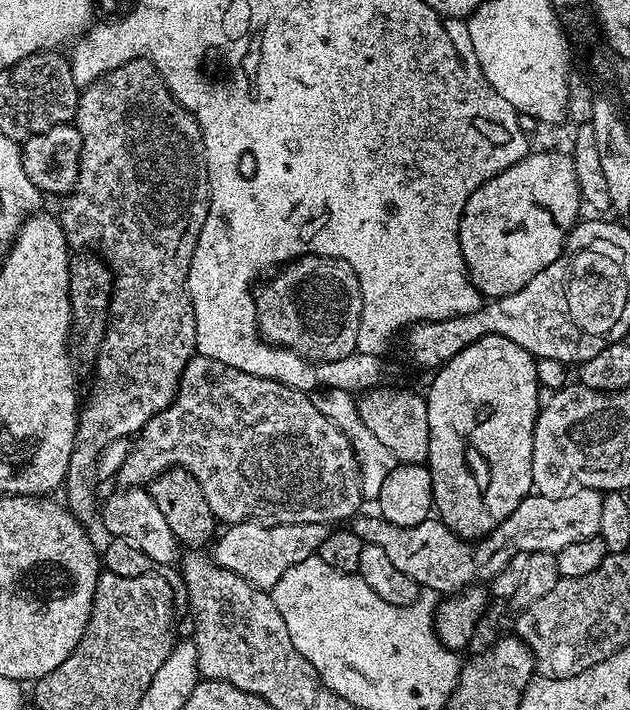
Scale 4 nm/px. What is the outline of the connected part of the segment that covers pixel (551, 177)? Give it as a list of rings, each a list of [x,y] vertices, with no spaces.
[[[529,151],[514,166],[502,170],[494,178],[490,178],[470,198],[464,207],[460,219],[460,249],[462,258],[468,267],[468,277],[472,279],[472,287],[481,297],[495,298],[514,294],[534,278],[550,262],[564,254],[564,241],[581,219],[582,201],[580,187],[576,181],[576,171],[571,155],[560,152]]]

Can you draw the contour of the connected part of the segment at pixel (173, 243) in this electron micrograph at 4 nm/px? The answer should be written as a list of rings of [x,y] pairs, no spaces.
[[[132,60],[122,65],[118,70],[107,72],[99,76],[95,82],[89,84],[80,93],[80,100],[76,104],[76,128],[82,134],[82,158],[78,178],[74,182],[71,192],[63,197],[64,204],[58,211],[58,219],[62,230],[66,234],[66,242],[69,249],[94,252],[107,262],[112,270],[112,298],[108,302],[108,329],[104,335],[104,341],[100,343],[100,353],[96,356],[96,385],[92,393],[83,401],[80,418],[76,422],[76,437],[74,438],[74,450],[70,454],[70,466],[62,485],[63,503],[66,505],[72,517],[81,522],[88,522],[91,516],[98,512],[98,500],[96,504],[97,481],[93,479],[96,460],[104,447],[110,442],[119,439],[135,437],[166,406],[172,404],[176,391],[182,378],[182,370],[186,370],[188,361],[197,355],[196,351],[196,319],[194,318],[194,306],[188,293],[188,275],[190,274],[190,262],[194,258],[194,250],[198,246],[198,238],[202,234],[202,226],[206,222],[208,213],[208,168],[204,164],[204,145],[200,134],[200,127],[196,119],[178,103],[170,94],[170,90],[164,85],[164,79],[157,74],[153,64],[147,60]]]

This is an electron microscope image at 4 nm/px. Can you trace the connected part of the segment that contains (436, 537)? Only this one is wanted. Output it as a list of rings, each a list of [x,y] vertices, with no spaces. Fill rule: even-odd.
[[[593,488],[578,490],[566,498],[546,498],[529,494],[519,506],[492,532],[469,543],[463,536],[450,531],[439,518],[429,518],[418,525],[403,528],[381,519],[379,515],[360,514],[351,521],[350,528],[365,544],[382,546],[390,562],[410,574],[421,589],[429,588],[441,594],[455,594],[466,588],[491,581],[514,558],[523,552],[561,552],[570,542],[582,542],[600,535],[604,496]]]

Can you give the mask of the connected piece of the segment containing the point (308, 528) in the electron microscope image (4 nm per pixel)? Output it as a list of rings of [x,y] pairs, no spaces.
[[[247,520],[245,524],[229,524],[219,533],[215,541],[214,559],[218,567],[252,581],[252,585],[256,588],[271,590],[278,582],[278,578],[282,578],[282,574],[290,570],[290,566],[298,562],[306,562],[306,558],[319,553],[322,542],[326,542],[329,531],[329,525],[311,524],[310,522],[255,524],[254,521]]]

